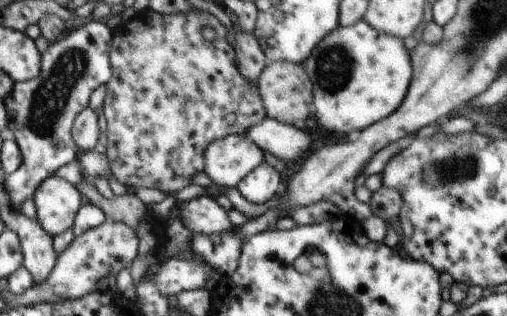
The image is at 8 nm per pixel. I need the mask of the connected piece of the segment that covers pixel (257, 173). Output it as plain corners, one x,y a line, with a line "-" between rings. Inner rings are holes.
263,161
237,183
236,189
250,203
264,203
278,193
278,185
280,185
280,174

